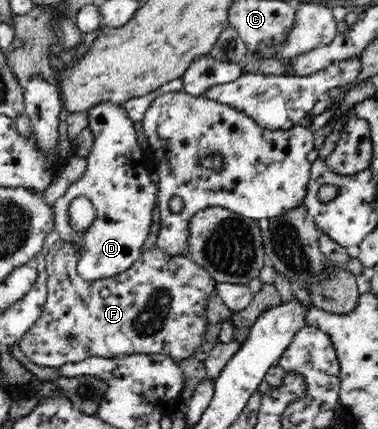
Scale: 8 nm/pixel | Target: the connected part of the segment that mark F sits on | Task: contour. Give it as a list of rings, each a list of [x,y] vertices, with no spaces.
[[[56,241],[49,249],[46,255],[46,275],[48,281],[46,286],[48,289],[48,296],[44,307],[42,308],[41,317],[33,323],[33,325],[27,330],[25,335],[19,339],[19,347],[23,350],[23,353],[28,357],[31,363],[40,365],[41,367],[55,367],[59,369],[66,363],[79,363],[87,357],[93,357],[98,355],[99,357],[117,357],[117,355],[131,355],[137,353],[145,354],[165,354],[174,359],[187,359],[193,355],[193,351],[197,347],[203,345],[203,333],[205,333],[205,327],[207,327],[207,320],[205,320],[205,303],[207,303],[207,295],[215,292],[215,281],[209,276],[208,271],[197,265],[189,256],[169,256],[163,254],[157,246],[154,246],[149,251],[143,252],[140,258],[135,263],[123,271],[120,275],[115,275],[109,279],[101,279],[97,281],[86,281],[82,279],[76,272],[77,265],[77,244],[71,244],[65,241]]]

